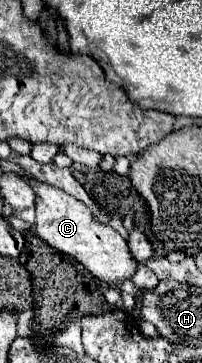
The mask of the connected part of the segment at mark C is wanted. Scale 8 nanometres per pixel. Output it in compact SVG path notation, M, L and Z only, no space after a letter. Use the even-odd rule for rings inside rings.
M24 176L24 180L36 194L36 234L50 248L56 248L60 254L72 256L102 282L124 282L134 274L136 262L132 262L134 258L130 256L126 240L114 228L96 222L88 208L64 190L36 178Z

